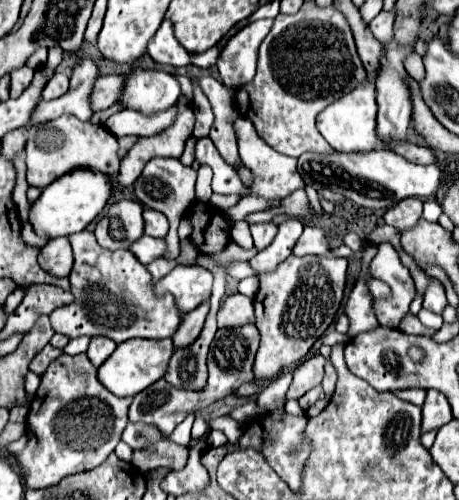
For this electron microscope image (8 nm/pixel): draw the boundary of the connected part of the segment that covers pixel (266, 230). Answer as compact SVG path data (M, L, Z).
M265 222L265 224L253 224L251 226L251 236L255 240L255 248L261 252L267 244L271 244L271 240L275 238L277 234L277 226L271 224L271 222Z

